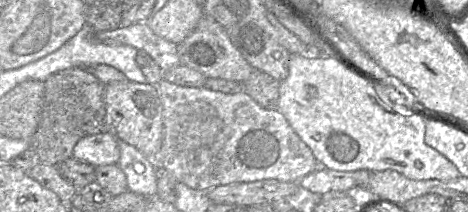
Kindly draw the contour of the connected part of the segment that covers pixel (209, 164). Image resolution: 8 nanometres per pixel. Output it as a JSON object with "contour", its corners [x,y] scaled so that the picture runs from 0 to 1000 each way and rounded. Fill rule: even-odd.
{"contour":[[[348,368],[333,415],[346,481],[348,575],[348,656],[333,788],[359,802],[378,858],[432,901],[502,858],[637,858],[684,788],[665,703],[630,627],[600,528],[592,509],[558,505],[524,434],[483,443],[440,410],[391,410]]]}

